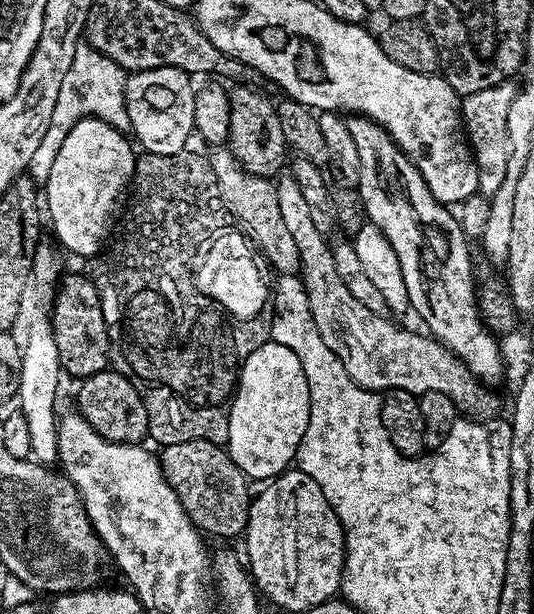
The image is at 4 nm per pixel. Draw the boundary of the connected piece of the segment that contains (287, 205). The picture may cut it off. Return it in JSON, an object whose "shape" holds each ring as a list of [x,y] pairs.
{"shape":[[[283,175],[276,187],[280,214],[284,214],[284,226],[288,226],[288,234],[292,234],[296,240],[300,279],[308,294],[308,306],[316,322],[316,330],[320,330],[320,338],[324,338],[328,350],[340,358],[344,370],[348,370],[352,379],[361,388],[379,394],[391,388],[415,394],[439,392],[447,396],[462,414],[473,413],[470,412],[473,408],[488,407],[490,396],[486,392],[489,391],[439,340],[421,331],[409,332],[406,328],[397,328],[386,316],[372,314],[372,310],[360,306],[360,302],[352,298],[348,286],[344,286],[344,282],[340,282],[340,274],[336,274],[334,254],[327,237],[316,230],[316,226],[312,226],[308,202],[304,202],[304,194],[300,194],[300,186],[296,186],[294,177]]]}

